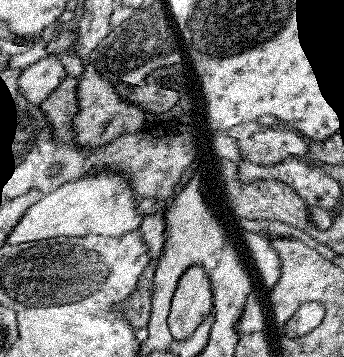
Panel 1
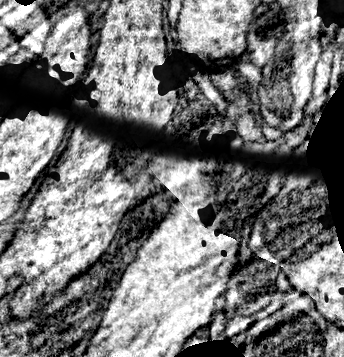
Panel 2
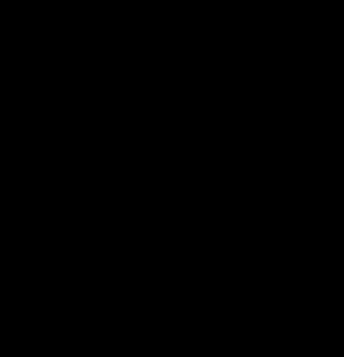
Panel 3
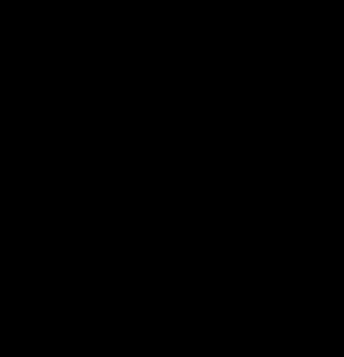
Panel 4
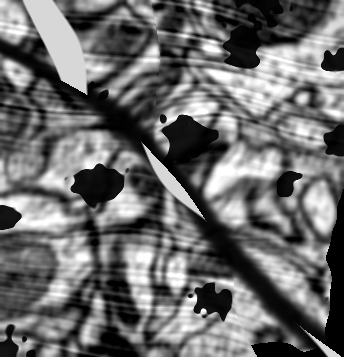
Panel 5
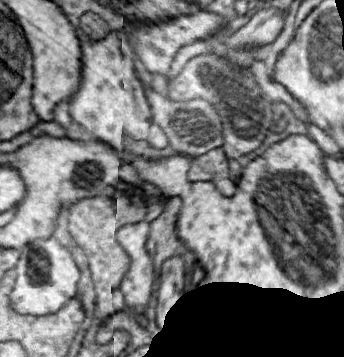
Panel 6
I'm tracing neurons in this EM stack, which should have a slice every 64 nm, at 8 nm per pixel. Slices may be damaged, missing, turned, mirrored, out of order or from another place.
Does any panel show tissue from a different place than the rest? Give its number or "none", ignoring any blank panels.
2

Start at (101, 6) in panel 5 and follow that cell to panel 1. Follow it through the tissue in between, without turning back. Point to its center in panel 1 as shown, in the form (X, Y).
(98, 9)

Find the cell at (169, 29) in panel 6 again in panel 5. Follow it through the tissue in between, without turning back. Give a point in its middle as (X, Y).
(93, 51)

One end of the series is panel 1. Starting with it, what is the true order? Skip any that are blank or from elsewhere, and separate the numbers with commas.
1, 6, 5

